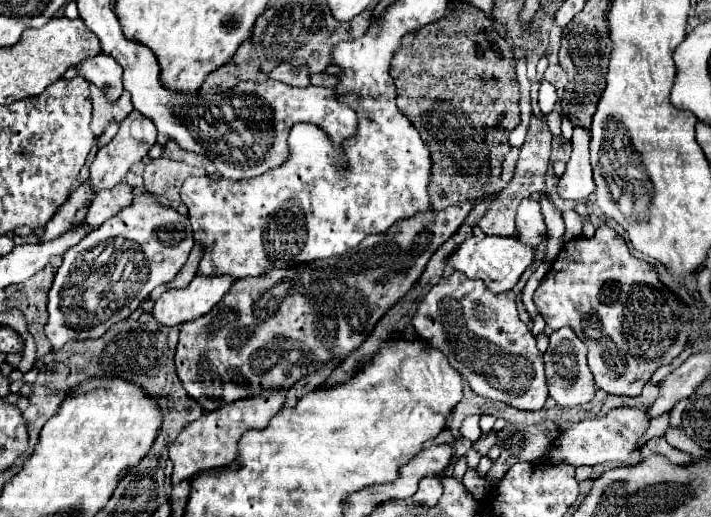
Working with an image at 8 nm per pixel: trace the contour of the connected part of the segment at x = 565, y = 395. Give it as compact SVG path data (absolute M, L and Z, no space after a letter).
M569 326L559 328L549 336L549 348L545 352L545 374L547 374L547 384L549 384L549 396L559 406L585 404L595 396L595 382L587 366L585 344L577 338L577 334L573 334L573 330L569 330Z

